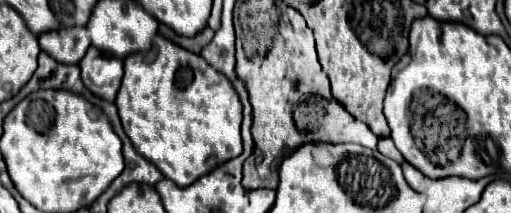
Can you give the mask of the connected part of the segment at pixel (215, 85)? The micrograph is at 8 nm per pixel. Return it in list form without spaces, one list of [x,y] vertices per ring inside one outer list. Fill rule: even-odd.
[[[162,35],[154,37],[150,49],[132,53],[124,59],[124,77],[116,97],[116,105],[124,131],[132,139],[136,151],[154,161],[162,175],[172,179],[180,187],[194,183],[220,163],[242,153],[242,103],[234,85],[220,71],[208,65],[202,55],[182,49]]]

